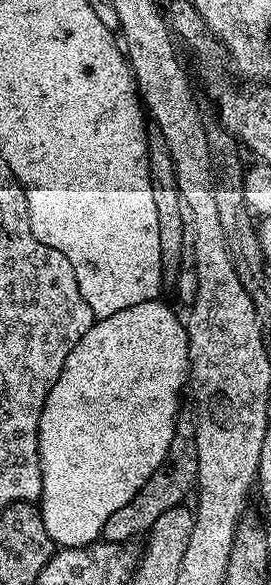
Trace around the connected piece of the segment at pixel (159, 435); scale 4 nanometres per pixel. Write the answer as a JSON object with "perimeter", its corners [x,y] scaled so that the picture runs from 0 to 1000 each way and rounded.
{"perimeter":[[[568,513],[568,515],[557,515],[557,516],[531,516],[531,518],[528,518],[528,520],[498,520],[498,521],[494,521],[494,523],[487,523],[487,525],[483,525],[483,526],[454,526],[454,533],[424,533],[424,540],[395,540],[395,542],[391,542],[391,544],[365,544],[365,545],[354,545],[354,549],[347,549],[347,552],[343,552],[343,559],[339,559],[339,561],[336,561],[336,562],[332,562],[332,564],[325,564],[325,566],[321,566],[321,569],[317,569],[317,571],[314,571],[314,573],[306,573],[306,574],[303,574],[303,578],[299,578],[299,579],[295,579],[295,581],[292,581],[292,588],[277,588],[277,595],[262,595],[262,609],[247,609],[247,615],[244,615],[244,617],[240,617],[240,621],[236,621],[236,622],[232,622],[232,636],[218,636],[218,650],[203,650],[203,656],[199,656],[199,658],[196,658],[196,662],[192,662],[192,663],[188,663],[188,670],[173,670],[173,684],[170,684],[170,685],[166,685],[166,689],[162,689],[162,691],[159,691],[159,704],[155,704],[155,706],[151,706],[151,709],[148,709],[148,711],[144,711],[144,732],[140,732],[140,733],[137,733],[137,766],[140,766],[140,769],[144,769],[144,786],[148,786],[148,788],[151,788],[151,850],[148,850],[148,853],[144,853],[144,870],[148,870],[148,874],[151,874],[151,880],[155,880],[155,882],[159,882],[159,896],[162,896],[162,897],[166,897],[166,901],[170,901],[170,903],[173,903],[173,916],[188,916],[188,923],[192,923],[192,925],[196,925],[196,926],[199,926],[199,930],[207,930],[207,932],[210,932],[210,933],[214,933],[214,935],[225,935],[225,937],[236,937],[236,935],[247,935],[247,933],[328,933],[328,932],[332,932],[332,930],[339,930],[339,928],[343,928],[343,926],[351,926],[351,925],[362,925],[362,921],[369,921],[369,920],[373,920],[373,911],[376,911],[376,909],[380,909],[380,896],[395,896],[395,889],[399,889],[399,885],[402,885],[402,884],[410,884],[410,882],[413,882],[413,880],[417,880],[417,879],[421,879],[421,875],[439,875],[439,868],[454,868],[454,862],[469,862],[469,860],[472,860],[472,858],[476,858],[476,856],[483,856],[483,853],[491,853],[491,850],[498,850],[498,848],[502,848],[502,846],[506,846],[506,844],[509,844],[509,841],[513,841],[513,839],[517,839],[517,838],[520,838],[520,836],[528,836],[528,832],[531,832],[531,831],[535,831],[535,829],[539,829],[539,827],[542,827],[542,821],[546,821],[546,819],[550,819],[550,817],[554,817],[554,814],[561,814],[561,812],[565,812],[565,809],[572,809],[572,807],[576,807],[576,805],[579,805],[579,803],[583,803],[583,800],[590,800],[590,797],[598,797],[598,795],[601,795],[601,791],[605,791],[605,790],[609,790],[609,781],[613,781],[613,779],[616,779],[616,773],[620,773],[620,771],[624,771],[624,768],[627,768],[627,766],[631,766],[631,752],[635,752],[635,750],[638,750],[638,740],[646,740],[646,737],[649,737],[649,735],[653,735],[653,723],[657,723],[657,720],[661,720],[661,709],[653,709],[653,692],[661,692],[661,691],[664,691],[664,687],[668,687],[668,674],[672,674],[672,680],[675,680],[675,668],[679,668],[679,667],[683,667],[683,665],[686,665],[686,660],[690,660],[690,655],[694,655],[694,650],[697,650],[697,568],[694,568],[694,562],[690,562],[690,557],[686,557],[686,552],[683,552],[683,550],[679,550],[679,549],[672,549],[672,545],[668,545],[668,550],[664,550],[664,547],[661,547],[661,545],[653,545],[653,537],[649,537],[649,533],[646,533],[646,532],[638,532],[638,530],[635,530],[635,526],[631,526],[631,525],[624,525],[624,523],[605,523],[605,520],[601,520],[601,518],[594,518],[594,513]]]}

